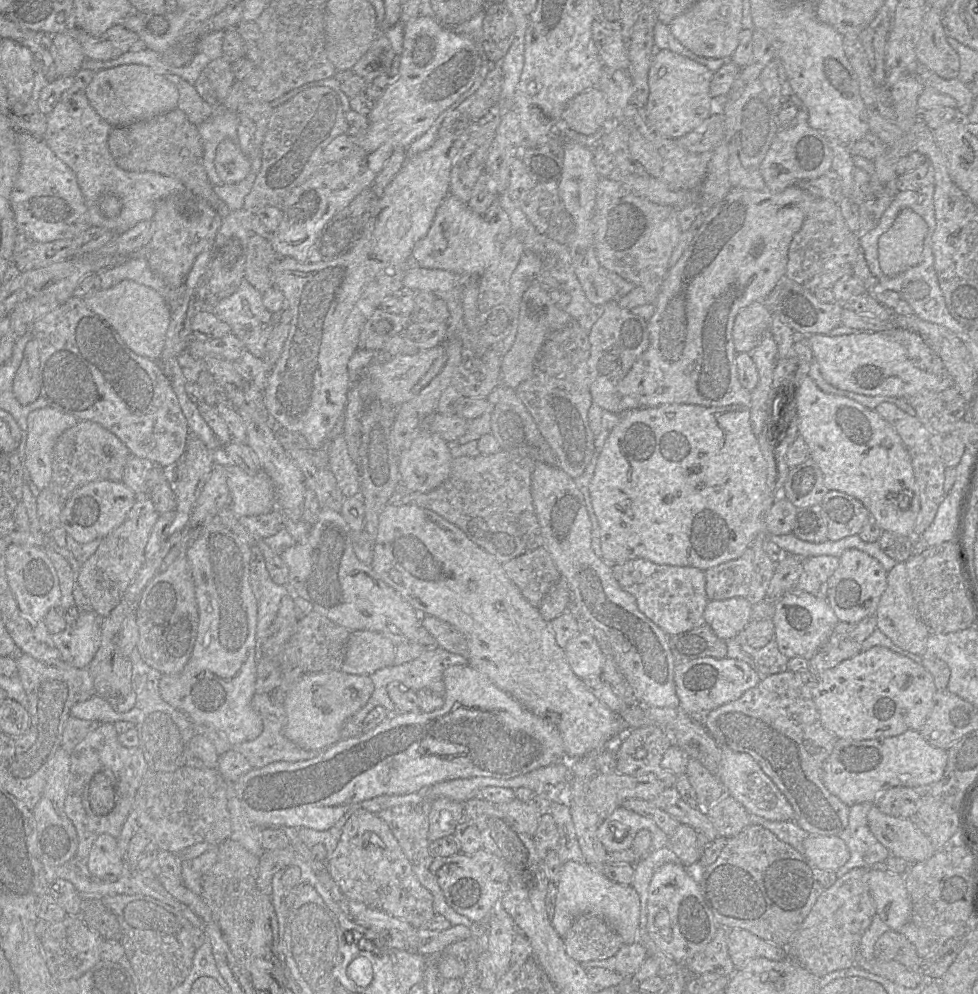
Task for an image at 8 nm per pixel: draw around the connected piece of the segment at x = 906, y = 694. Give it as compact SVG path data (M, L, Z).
M875 646L818 676L814 703L823 727L837 739L862 741L919 730L933 708L936 691L932 674L921 664Z

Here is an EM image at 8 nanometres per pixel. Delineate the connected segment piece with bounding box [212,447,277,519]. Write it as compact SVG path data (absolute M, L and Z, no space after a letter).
M223 447L212 451L213 461L226 467L227 484L231 493L229 510L238 519L242 516L267 514L276 509L275 491L266 472L247 474L225 455Z

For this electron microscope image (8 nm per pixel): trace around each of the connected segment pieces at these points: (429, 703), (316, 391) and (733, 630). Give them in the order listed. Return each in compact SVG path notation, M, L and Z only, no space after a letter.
M440 647L428 648L418 658L401 664L391 665L377 670L371 676L374 685L374 690L367 703L350 719L356 724L362 724L366 716L377 706L384 707L389 715L397 712L394 703L391 701L387 692L387 687L390 683L398 683L400 687L409 688L416 692L418 704L421 712L429 713L437 710L443 705L443 695L445 686L443 682L443 673L450 666L465 665L468 659L459 654L448 652Z
M449 133L437 137L430 148L407 158L379 197L360 239L348 253L320 263L301 263L293 258L277 257L270 265L273 286L283 293L292 319L281 355L269 372L263 392L264 402L269 414L282 427L305 437L311 451L326 446L330 433L344 416L350 388L347 366L357 350L361 329L386 297L404 289L404 275L409 266L415 266L410 259L412 250L428 232L437 209L450 195L451 168L463 148L466 135Z
M745 597L708 601L704 610L705 625L725 641L743 631L750 622L752 604Z

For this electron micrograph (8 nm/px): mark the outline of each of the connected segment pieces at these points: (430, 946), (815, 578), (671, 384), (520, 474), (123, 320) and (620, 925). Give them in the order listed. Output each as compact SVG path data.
M451 926L444 931L419 928L416 952L422 956L437 956L451 944L471 937L472 929L466 926Z
M830 555L804 559L802 573L794 586L796 592L806 592L826 600L828 582L839 566L840 558Z
M797 185L790 186L778 193L770 192L766 188L762 191L731 188L728 194L703 216L704 222L699 228L696 236L678 262L668 270L664 278L660 292L655 300L656 311L648 321L648 348L637 359L630 371L617 386L618 393L621 397L623 414L626 411L631 411L633 409L670 404L688 404L704 407L744 405L750 407L751 393L741 385L738 377L738 366L736 364L737 352L735 351L732 335L734 321L741 309L746 308L754 302L763 302L775 288L779 279L785 275L790 243L794 235L801 229L803 222L810 211L810 206L815 200L816 199L810 193L799 188Z
M500 451L493 455L462 456L452 460L448 478L436 489L400 496L400 503L431 510L459 527L476 545L504 564L543 547L532 502L531 482L536 461Z
M131 280L83 297L87 309L100 316L119 334L136 354L158 361L165 345L171 311L166 300L155 290Z
M574 861L562 865L560 879L555 885L557 890L555 909L550 922L561 938L566 935L579 915L597 913L610 923L625 945L637 942L640 900L637 892L630 885L613 882L588 864Z

